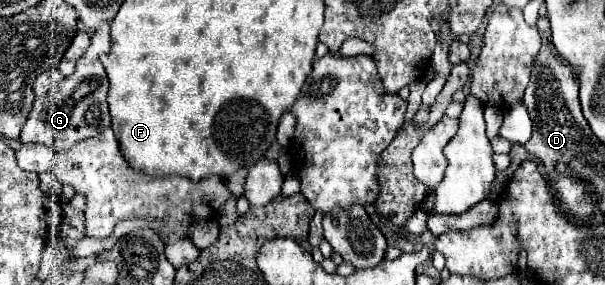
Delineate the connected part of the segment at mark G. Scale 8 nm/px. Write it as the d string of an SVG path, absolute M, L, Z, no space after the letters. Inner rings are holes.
M110 23L100 25L100 29L94 31L92 43L86 49L86 53L78 59L76 71L70 77L64 77L58 85L54 85L44 97L34 99L34 107L22 127L22 139L26 143L42 143L54 151L68 149L76 141L96 137L106 127L110 127L110 111L106 103L108 95L108 79L106 71L100 63L100 53L108 51L110 47ZM80 83L88 83L88 93L84 97L74 97Z

